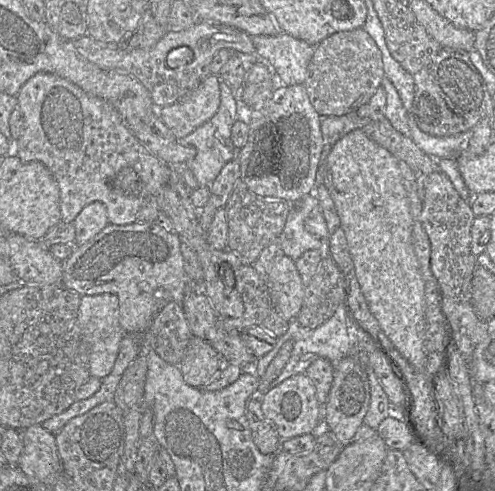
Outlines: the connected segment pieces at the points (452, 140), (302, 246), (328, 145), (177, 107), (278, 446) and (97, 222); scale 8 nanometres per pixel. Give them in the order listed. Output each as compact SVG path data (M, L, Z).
M409 118L410 138L424 153L436 160L456 159L467 151L471 130L461 134L437 137L422 132Z
M306 195L295 203L278 237L282 253L294 261L306 251L320 250L323 245L322 239L314 237L305 228L306 219L316 206L319 206L319 200L312 195Z
M355 111L342 116L321 116L321 131L324 147L316 175L316 186L320 184L322 172L324 172L323 175L325 179L328 155L336 142L347 133L355 129L360 129L370 124L371 121L369 117L359 117Z
M210 74L195 90L158 111L173 134L181 139L211 119L218 111L220 102L219 75Z
M253 396L248 400L246 414L253 441L259 451L264 455L282 452L283 440L274 425L263 414L260 397Z
M94 201L86 205L72 223L75 226L73 245L82 245L109 224L106 206L100 201Z

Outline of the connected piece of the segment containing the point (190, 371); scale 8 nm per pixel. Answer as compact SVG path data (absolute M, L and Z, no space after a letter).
M193 336L179 368L189 386L200 388L207 384L224 364L220 354L206 339Z

